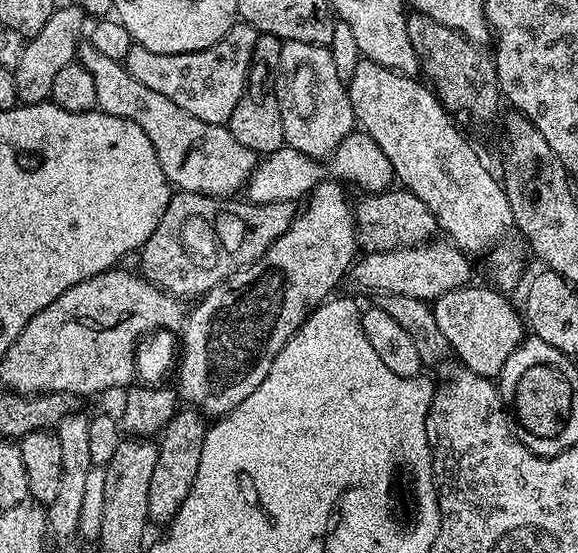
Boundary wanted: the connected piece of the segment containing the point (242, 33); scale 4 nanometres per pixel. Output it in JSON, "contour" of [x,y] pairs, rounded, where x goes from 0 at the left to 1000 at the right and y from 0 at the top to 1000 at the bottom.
{"contour":[[[410,45],[379,71],[369,85],[358,85],[348,92],[330,92],[329,96],[266,96],[260,89],[232,81],[225,96],[211,110],[221,123],[225,139],[234,139],[237,146],[246,146],[246,154],[266,161],[266,168],[280,168],[280,175],[294,175],[308,197],[322,197],[343,219],[358,222],[393,224],[394,213],[412,197],[412,186],[419,183],[424,165],[429,161],[429,132],[439,119],[436,98],[446,92],[446,58],[441,49],[427,45]]]}

